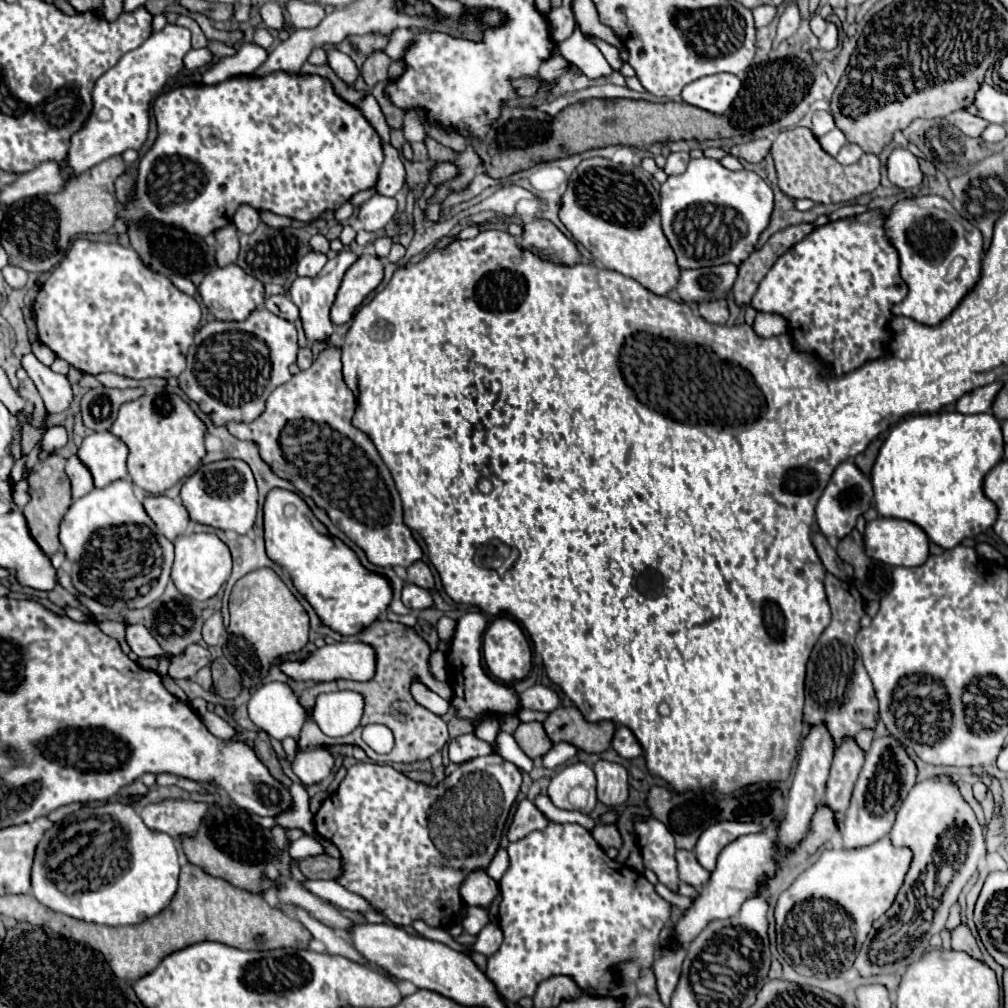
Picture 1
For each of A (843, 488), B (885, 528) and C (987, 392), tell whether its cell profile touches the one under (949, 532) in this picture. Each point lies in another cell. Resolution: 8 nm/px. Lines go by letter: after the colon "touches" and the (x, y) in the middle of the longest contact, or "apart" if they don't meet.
A: touches (872, 493)
B: touches (907, 521)
C: touches (971, 413)

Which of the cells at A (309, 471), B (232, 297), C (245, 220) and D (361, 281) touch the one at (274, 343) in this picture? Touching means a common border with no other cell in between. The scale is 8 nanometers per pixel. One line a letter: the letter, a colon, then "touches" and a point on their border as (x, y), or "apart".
A: touches (264, 405)
B: touches (235, 320)
C: apart
D: apart

